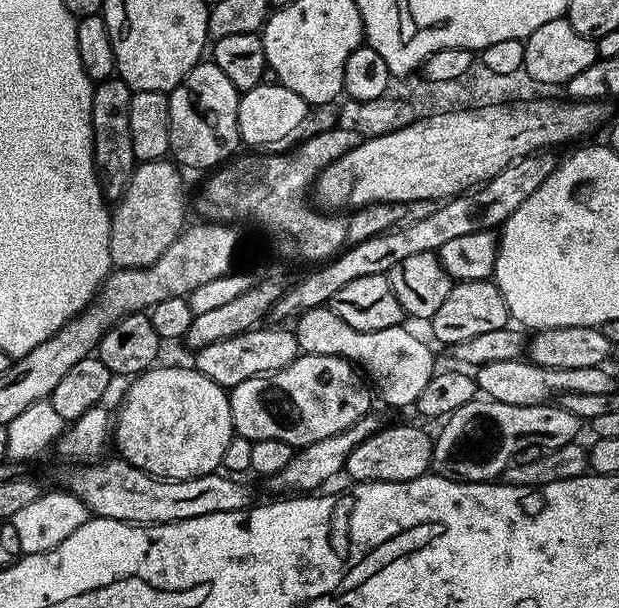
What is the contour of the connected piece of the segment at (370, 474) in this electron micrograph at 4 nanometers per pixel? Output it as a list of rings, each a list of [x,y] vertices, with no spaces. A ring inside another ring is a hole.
[[[417,426],[378,428],[347,456],[344,473],[358,482],[406,482],[415,480],[430,469],[433,461],[433,438]]]

